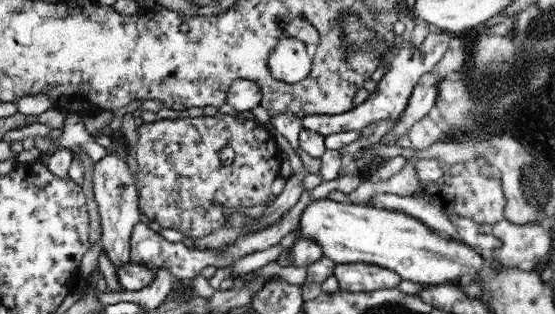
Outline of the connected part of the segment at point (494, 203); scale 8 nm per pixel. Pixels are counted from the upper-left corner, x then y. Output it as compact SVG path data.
M475 159L465 163L450 163L447 173L436 181L421 181L418 179L418 199L425 200L426 207L441 207L441 211L449 220L452 218L465 218L477 224L488 223L495 226L506 220L504 211L508 199L504 195L501 180L496 175L489 178L479 172L479 165Z

